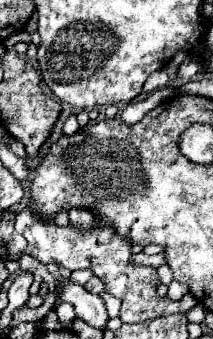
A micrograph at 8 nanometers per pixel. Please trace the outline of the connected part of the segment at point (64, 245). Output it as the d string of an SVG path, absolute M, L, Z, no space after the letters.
M28 206L16 214L16 232L22 234L28 242L26 254L36 258L42 264L62 264L68 270L86 270L92 268L94 276L104 280L106 292L122 300L120 308L120 320L122 322L146 322L152 318L168 316L168 314L186 314L192 306L196 306L196 298L190 294L184 296L182 300L174 302L168 298L160 298L156 294L156 284L158 275L154 267L136 266L132 264L132 254L130 254L130 242L122 236L118 236L114 230L110 230L108 224L104 224L100 218L96 218L96 230L92 232L78 232L72 226L60 228L52 220L40 220L36 218L38 214L32 212Z

